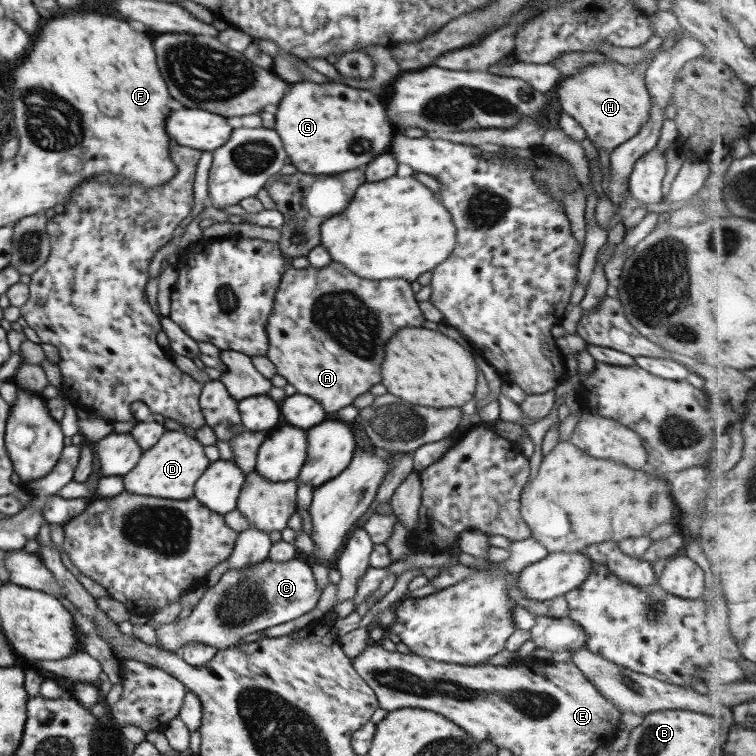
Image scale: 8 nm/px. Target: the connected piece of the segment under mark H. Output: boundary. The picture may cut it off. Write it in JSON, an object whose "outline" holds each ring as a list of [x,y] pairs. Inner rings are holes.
{"outline":[[[673,34],[663,37],[661,45],[637,65],[637,68],[628,68],[615,61],[582,66],[576,74],[569,78],[566,77],[558,85],[557,94],[561,111],[565,115],[569,114],[569,117],[579,124],[593,146],[598,144],[601,148],[612,151],[616,146],[622,145],[637,134],[639,127],[647,120],[652,106],[644,85],[644,73],[647,65],[656,54],[673,46],[676,40]],[[585,86],[589,90],[583,90]],[[593,88],[597,88],[597,90],[593,90]]]}

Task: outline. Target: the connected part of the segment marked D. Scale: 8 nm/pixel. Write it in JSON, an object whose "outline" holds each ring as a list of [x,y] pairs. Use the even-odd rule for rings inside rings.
{"outline":[[[165,430],[153,448],[141,454],[135,468],[123,476],[123,488],[131,494],[185,500],[193,497],[195,481],[207,468],[208,463],[203,455],[203,445],[195,437],[179,431]]]}

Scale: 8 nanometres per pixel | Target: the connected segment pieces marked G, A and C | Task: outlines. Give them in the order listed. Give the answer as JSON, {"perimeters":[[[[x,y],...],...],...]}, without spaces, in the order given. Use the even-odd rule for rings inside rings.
{"perimeters":[[[[297,82],[289,84],[289,90],[277,104],[273,130],[279,134],[287,158],[291,164],[305,174],[337,174],[351,168],[359,168],[391,144],[391,126],[385,120],[385,110],[379,98],[371,90],[355,90],[341,84],[313,84]]],[[[333,261],[323,268],[308,266],[304,269],[292,267],[285,270],[275,291],[268,317],[264,328],[268,338],[265,357],[274,364],[277,375],[285,378],[297,393],[317,400],[325,412],[337,412],[351,405],[359,394],[367,392],[381,380],[379,364],[383,360],[383,340],[387,342],[399,328],[423,324],[423,316],[417,308],[409,282],[361,280]]],[[[268,559],[251,567],[223,572],[214,586],[206,587],[197,605],[183,619],[154,629],[161,648],[179,654],[187,643],[201,643],[216,650],[237,644],[243,636],[289,622],[309,612],[318,602],[322,590],[315,585],[310,566],[301,560],[271,562]]]]}

